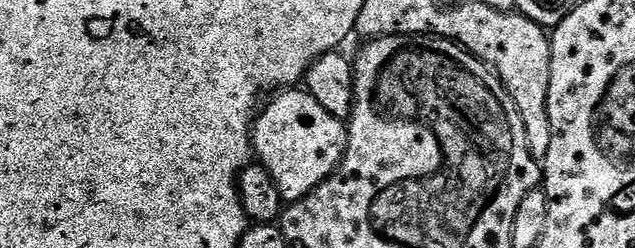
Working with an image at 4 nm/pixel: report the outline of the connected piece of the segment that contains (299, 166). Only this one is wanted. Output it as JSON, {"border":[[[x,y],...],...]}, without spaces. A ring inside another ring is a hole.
{"border":[[[301,87],[274,92],[258,112],[251,136],[256,160],[271,175],[285,203],[303,199],[337,170],[349,138],[346,122],[323,111]]]}

